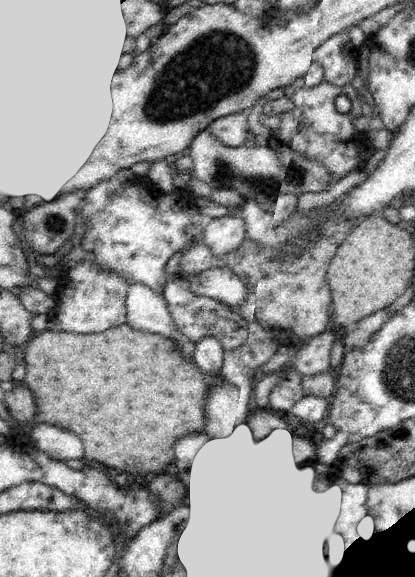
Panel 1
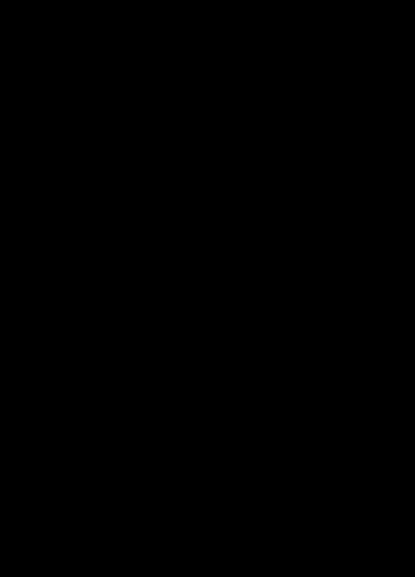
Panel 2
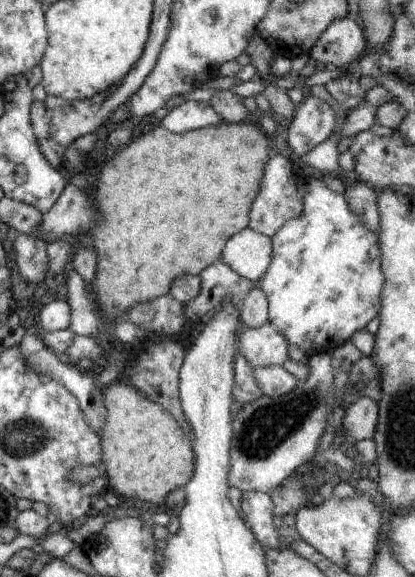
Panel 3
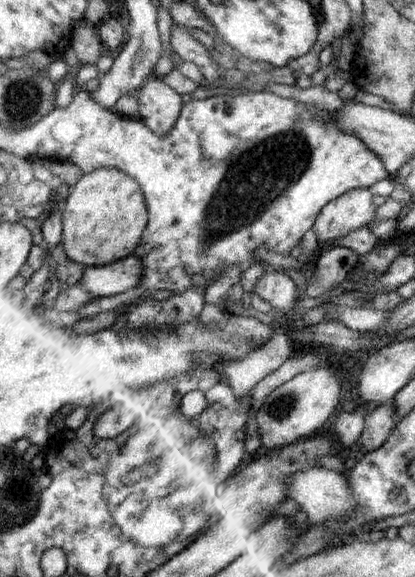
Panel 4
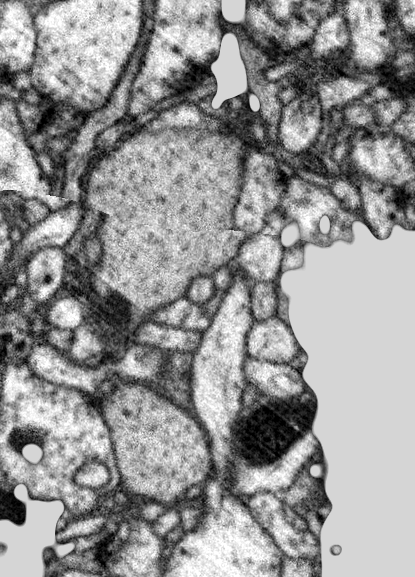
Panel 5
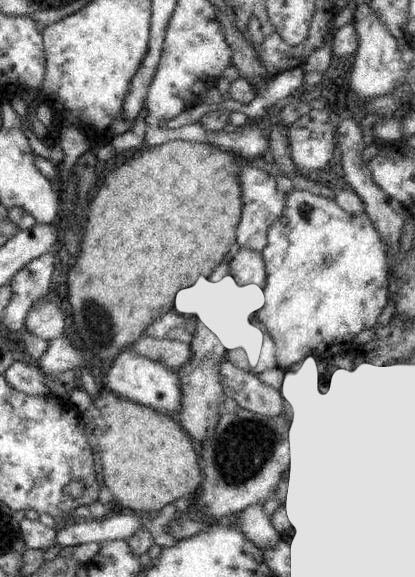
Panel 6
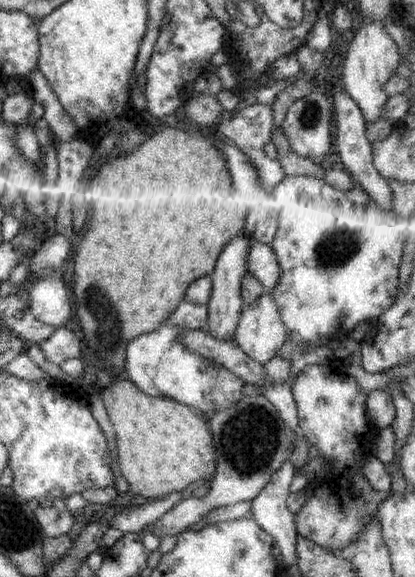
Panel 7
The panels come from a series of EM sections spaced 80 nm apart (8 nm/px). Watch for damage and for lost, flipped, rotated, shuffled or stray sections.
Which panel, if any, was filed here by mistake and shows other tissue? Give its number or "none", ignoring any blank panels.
4

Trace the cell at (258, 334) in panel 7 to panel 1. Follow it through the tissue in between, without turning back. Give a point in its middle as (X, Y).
(222, 235)

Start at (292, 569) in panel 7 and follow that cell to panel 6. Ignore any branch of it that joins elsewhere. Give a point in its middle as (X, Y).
(254, 524)

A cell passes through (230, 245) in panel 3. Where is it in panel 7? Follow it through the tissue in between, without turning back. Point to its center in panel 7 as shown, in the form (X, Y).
(262, 263)

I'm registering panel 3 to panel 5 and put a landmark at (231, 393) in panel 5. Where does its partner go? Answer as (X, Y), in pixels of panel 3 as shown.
(219, 393)

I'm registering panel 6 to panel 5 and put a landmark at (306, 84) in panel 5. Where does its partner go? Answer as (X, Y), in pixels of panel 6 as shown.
(315, 99)

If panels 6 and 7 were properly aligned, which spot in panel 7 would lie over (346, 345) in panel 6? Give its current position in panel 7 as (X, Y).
(358, 331)

